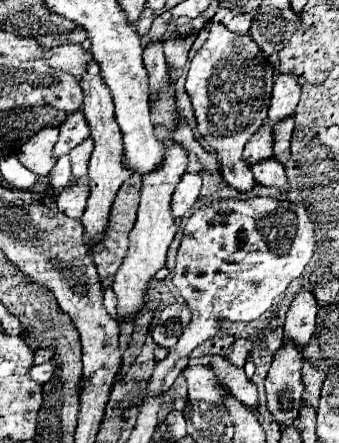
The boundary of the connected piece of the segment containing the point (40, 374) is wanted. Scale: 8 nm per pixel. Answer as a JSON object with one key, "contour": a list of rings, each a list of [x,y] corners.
{"contour":[[[44,362],[44,364],[40,364],[40,366],[32,366],[32,368],[30,368],[30,376],[32,376],[32,380],[36,380],[38,384],[44,384],[44,382],[48,382],[48,380],[52,378],[54,368],[56,368],[54,362]]]}

